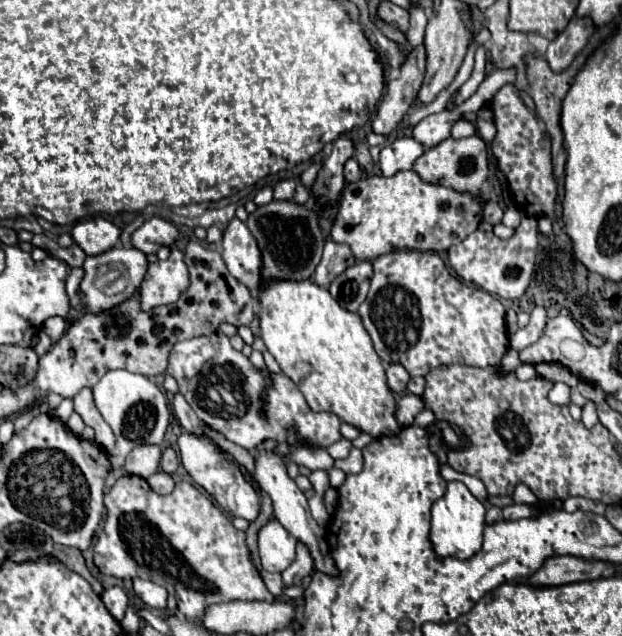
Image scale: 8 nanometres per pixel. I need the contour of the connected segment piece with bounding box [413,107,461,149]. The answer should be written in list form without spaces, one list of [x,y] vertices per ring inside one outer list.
[[[447,109],[447,111],[441,111],[441,113],[435,113],[435,115],[427,115],[421,123],[417,123],[413,127],[413,137],[425,147],[433,147],[445,139],[451,137],[451,127],[455,121],[461,119],[461,113],[459,109]]]

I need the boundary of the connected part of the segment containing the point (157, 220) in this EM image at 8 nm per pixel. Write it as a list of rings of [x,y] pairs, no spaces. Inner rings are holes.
[[[153,217],[149,221],[145,221],[137,231],[133,231],[131,235],[131,243],[135,249],[151,255],[157,253],[159,247],[167,245],[171,247],[177,239],[177,229],[173,223],[161,219],[161,217]]]

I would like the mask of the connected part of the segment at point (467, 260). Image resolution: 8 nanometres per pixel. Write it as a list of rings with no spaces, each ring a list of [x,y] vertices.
[[[525,213],[521,215],[521,225],[507,241],[499,239],[495,233],[479,229],[467,239],[463,239],[459,245],[453,245],[449,249],[449,265],[455,271],[455,275],[465,283],[473,283],[475,287],[481,287],[487,293],[503,299],[519,299],[531,281],[535,253],[537,253],[537,219]]]

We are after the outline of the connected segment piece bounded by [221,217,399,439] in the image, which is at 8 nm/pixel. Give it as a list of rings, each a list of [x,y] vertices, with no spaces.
[[[237,217],[225,229],[221,255],[229,273],[243,283],[259,303],[261,339],[281,371],[297,383],[309,407],[313,411],[331,411],[341,421],[355,425],[375,439],[395,435],[399,431],[395,421],[395,399],[387,385],[383,363],[373,349],[373,341],[361,317],[343,309],[327,289],[309,279],[265,281],[261,277],[261,249],[251,231]]]

